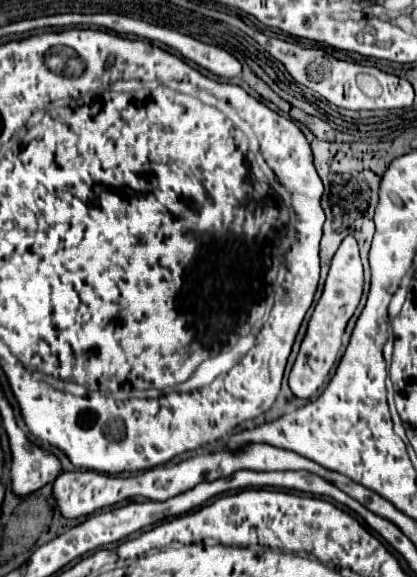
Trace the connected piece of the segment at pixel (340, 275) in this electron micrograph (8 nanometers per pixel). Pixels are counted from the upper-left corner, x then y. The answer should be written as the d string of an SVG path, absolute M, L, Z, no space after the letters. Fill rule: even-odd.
M348 235L342 245L338 247L332 263L330 263L330 271L328 271L328 279L324 283L324 293L318 301L318 305L314 307L312 319L308 323L308 331L306 337L300 345L300 353L296 357L296 363L290 371L290 387L292 393L296 397L304 400L312 400L318 397L324 390L329 380L330 369L334 367L340 347L342 347L342 335L344 329L350 321L350 317L354 315L360 297L362 297L362 287L364 287L364 269L362 269L362 261L360 261L360 251L358 251L358 243L354 239L354 235Z

